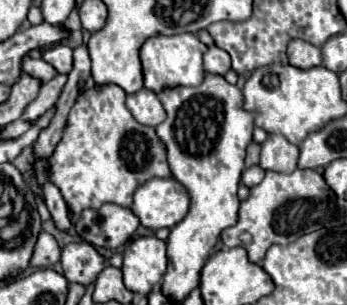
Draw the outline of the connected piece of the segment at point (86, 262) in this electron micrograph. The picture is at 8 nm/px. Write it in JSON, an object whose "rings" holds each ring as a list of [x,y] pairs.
{"rings":[[[71,242],[61,250],[61,266],[69,282],[87,286],[105,268],[105,258],[87,242]]]}

